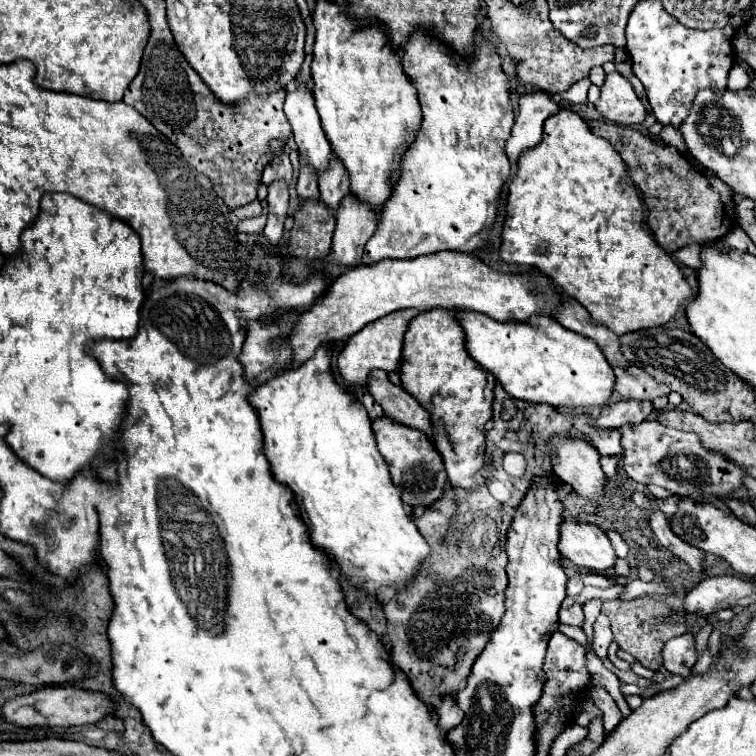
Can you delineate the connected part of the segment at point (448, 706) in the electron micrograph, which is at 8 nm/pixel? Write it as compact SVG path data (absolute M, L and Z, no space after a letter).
M444 697L438 709L438 727L448 733L456 725L460 725L462 719L464 719L464 713L460 713L460 707L456 705L456 701L452 697Z

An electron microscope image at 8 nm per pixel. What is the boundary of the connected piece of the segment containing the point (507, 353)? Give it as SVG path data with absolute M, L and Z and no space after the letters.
M456 311L466 331L466 349L484 369L502 383L506 393L528 403L546 403L550 407L604 407L608 405L616 375L604 353L588 337L564 329L552 317L532 317L528 325L498 323L482 313Z

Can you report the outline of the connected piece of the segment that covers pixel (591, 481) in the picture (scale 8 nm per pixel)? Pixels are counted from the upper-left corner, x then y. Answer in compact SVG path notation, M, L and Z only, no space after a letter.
M554 439L552 465L562 483L568 483L584 499L604 497L606 475L600 467L600 453L580 439Z

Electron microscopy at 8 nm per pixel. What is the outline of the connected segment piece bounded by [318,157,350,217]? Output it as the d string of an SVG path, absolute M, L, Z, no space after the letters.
M332 157L332 169L328 169L328 173L324 173L324 177L320 177L318 187L320 187L320 201L336 217L336 213L340 209L340 201L350 195L348 175L346 175L344 165L340 165L338 157Z

